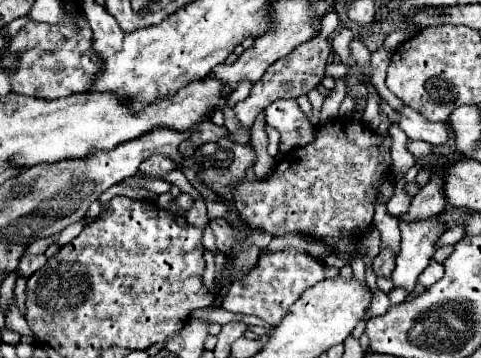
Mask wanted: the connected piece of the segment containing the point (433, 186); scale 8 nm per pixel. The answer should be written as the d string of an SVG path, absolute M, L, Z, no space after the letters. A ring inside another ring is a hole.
M433 176L421 190L419 194L413 198L411 202L411 208L405 216L401 218L409 218L409 220L415 220L415 218L429 218L429 216L435 216L439 212L445 210L447 206L447 198L443 196L443 192L439 192L439 176Z

